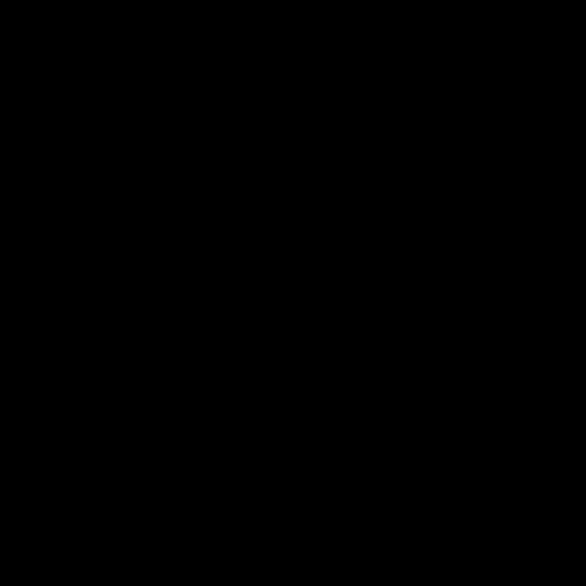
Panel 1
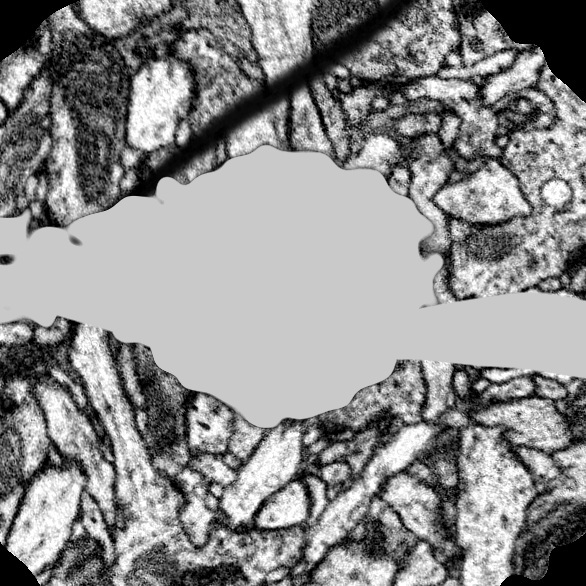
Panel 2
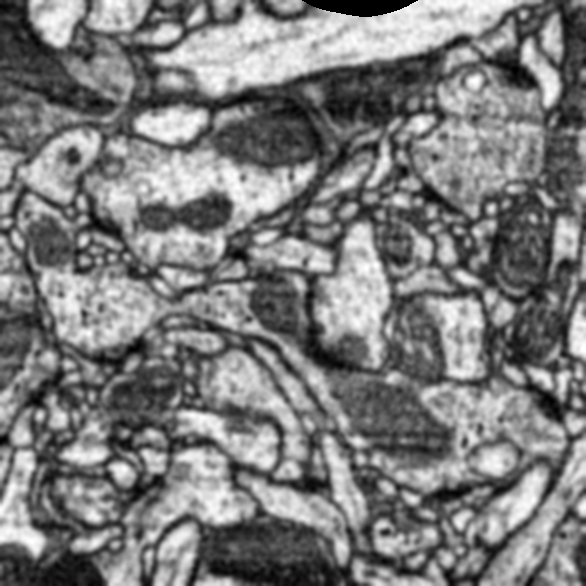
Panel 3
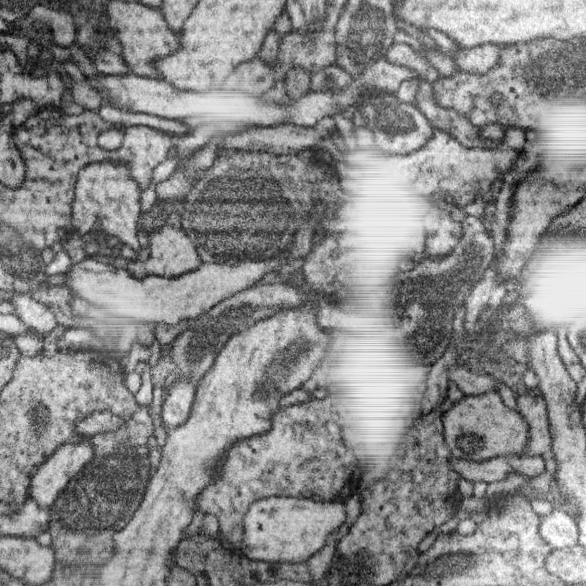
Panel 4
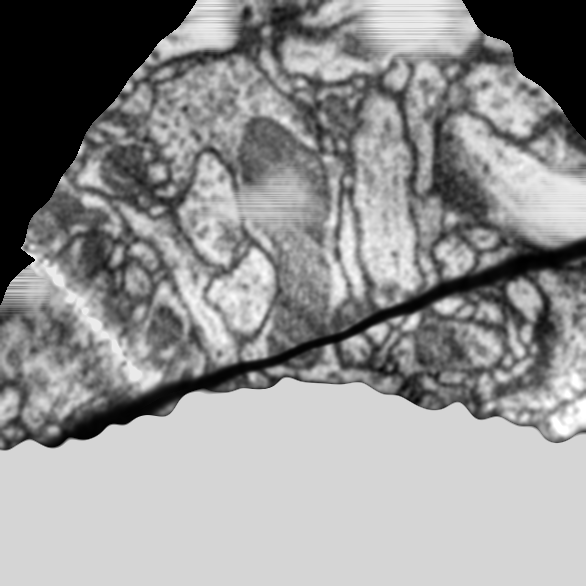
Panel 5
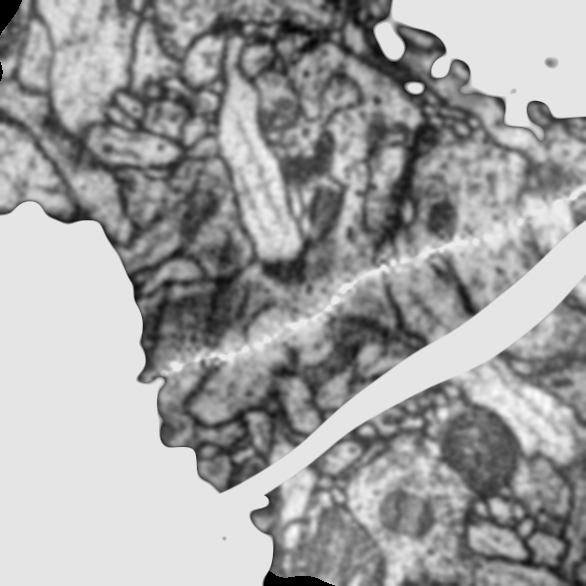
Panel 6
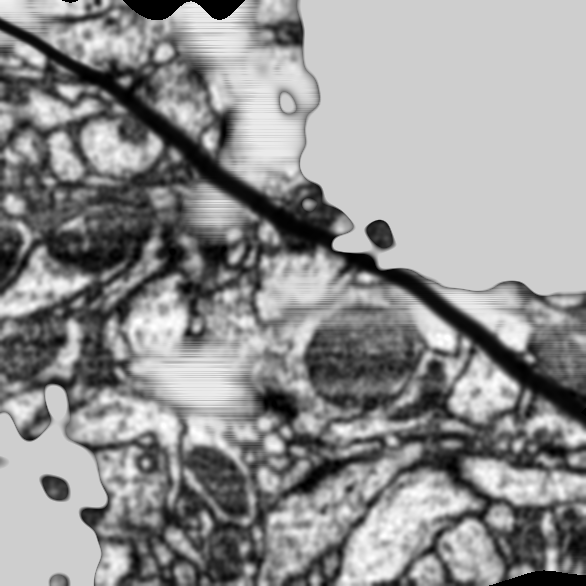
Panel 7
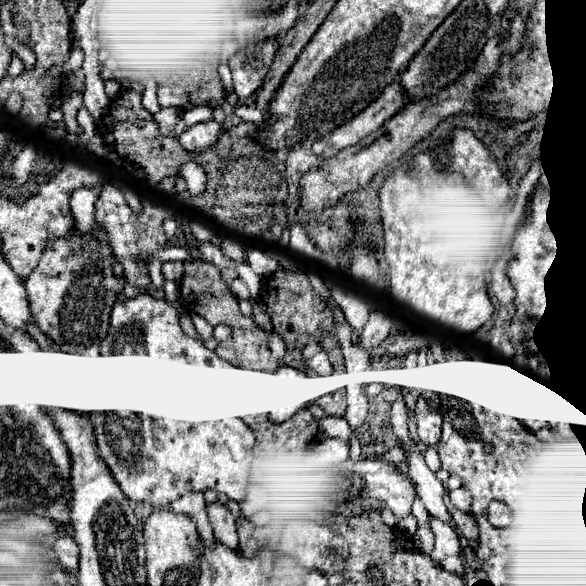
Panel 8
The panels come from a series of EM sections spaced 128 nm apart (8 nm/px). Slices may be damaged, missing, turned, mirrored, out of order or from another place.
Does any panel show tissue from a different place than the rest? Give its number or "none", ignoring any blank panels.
8

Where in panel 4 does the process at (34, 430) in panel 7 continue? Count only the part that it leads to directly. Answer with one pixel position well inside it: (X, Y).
(443, 164)

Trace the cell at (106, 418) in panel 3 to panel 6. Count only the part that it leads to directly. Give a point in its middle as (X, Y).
(282, 123)

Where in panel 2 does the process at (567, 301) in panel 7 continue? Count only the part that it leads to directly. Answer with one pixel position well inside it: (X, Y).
(480, 124)

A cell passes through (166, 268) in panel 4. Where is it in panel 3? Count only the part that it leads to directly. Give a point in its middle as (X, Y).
(349, 309)

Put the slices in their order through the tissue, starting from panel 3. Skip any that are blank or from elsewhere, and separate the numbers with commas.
3, 5, 6, 2, 4, 7

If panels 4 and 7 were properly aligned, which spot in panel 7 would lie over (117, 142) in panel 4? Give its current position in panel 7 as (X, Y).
(484, 422)

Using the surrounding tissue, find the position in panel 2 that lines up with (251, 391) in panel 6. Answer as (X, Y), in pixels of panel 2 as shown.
(457, 178)

